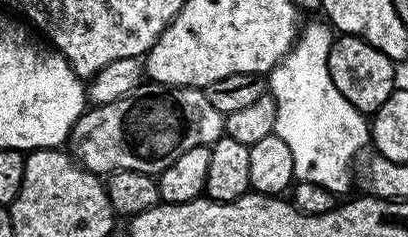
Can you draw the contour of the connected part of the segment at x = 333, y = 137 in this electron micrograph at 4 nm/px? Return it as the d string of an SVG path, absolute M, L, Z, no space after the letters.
M320 21L309 22L306 26L304 23L300 27L297 41L293 44L293 49L267 75L267 90L268 93L273 95L275 108L277 109L273 133L279 136L279 140L285 141L287 148L291 148L291 160L295 164L293 177L297 182L319 184L319 188L327 188L332 194L345 196L350 193L350 191L348 192L349 185L352 187L355 182L355 163L358 161L362 151L366 149L364 146L368 147L370 145L371 122L331 82L329 57L331 56L335 30L328 21Z

